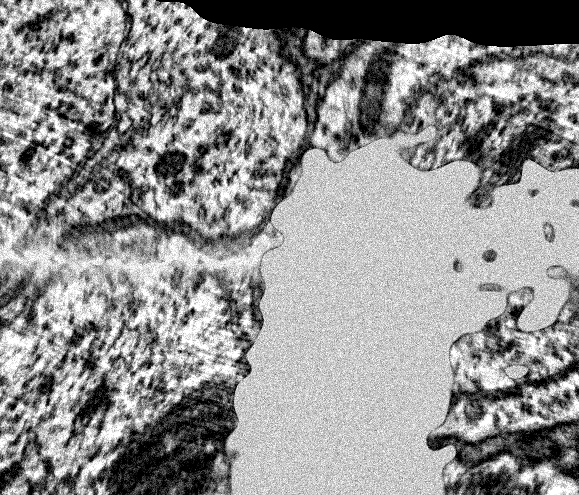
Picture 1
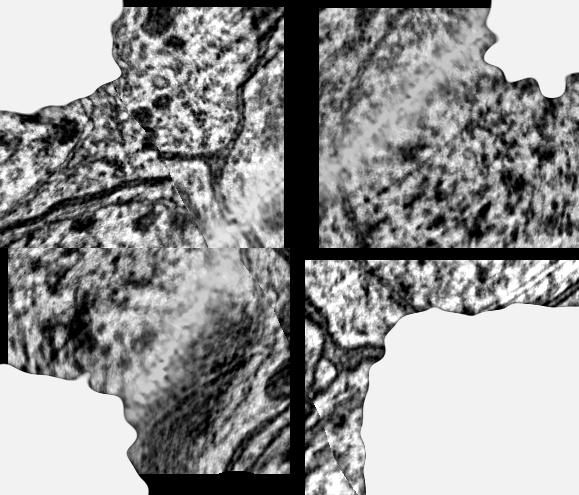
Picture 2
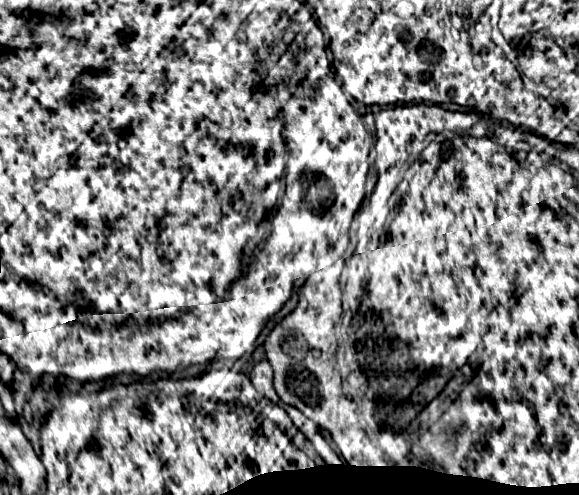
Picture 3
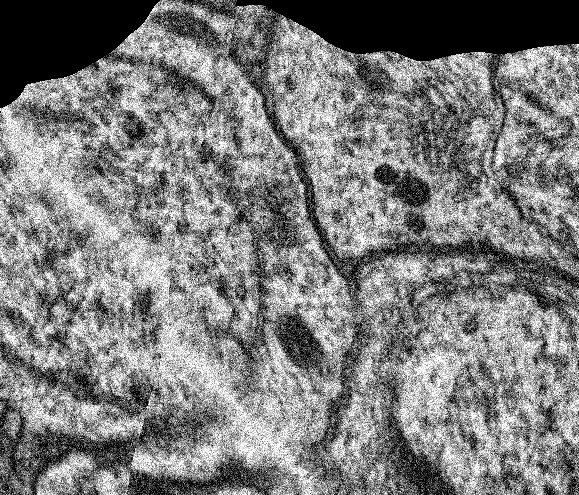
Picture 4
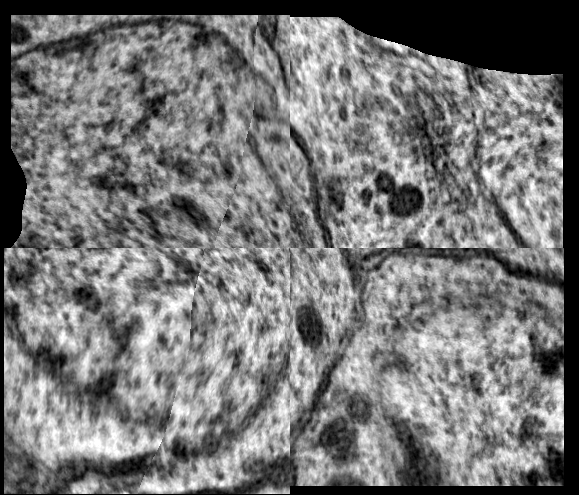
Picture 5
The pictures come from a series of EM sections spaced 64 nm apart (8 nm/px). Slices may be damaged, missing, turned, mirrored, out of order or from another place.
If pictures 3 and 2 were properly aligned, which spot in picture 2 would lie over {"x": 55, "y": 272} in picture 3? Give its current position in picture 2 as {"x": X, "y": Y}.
{"x": 559, "y": 282}

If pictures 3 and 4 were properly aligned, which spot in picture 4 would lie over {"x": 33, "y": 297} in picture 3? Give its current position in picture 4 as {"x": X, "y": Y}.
{"x": 27, "y": 373}

